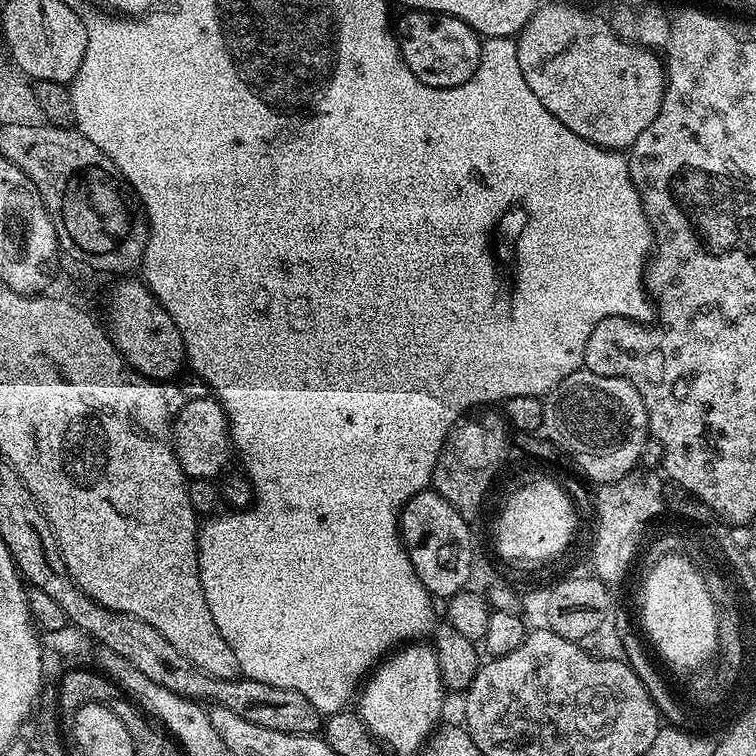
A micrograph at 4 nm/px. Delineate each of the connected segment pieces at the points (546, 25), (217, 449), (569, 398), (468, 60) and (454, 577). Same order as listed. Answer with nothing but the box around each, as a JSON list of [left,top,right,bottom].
[[515,8,666,149],[170,398,234,480],[543,370,650,485],[394,10,482,88],[400,490,474,598]]

